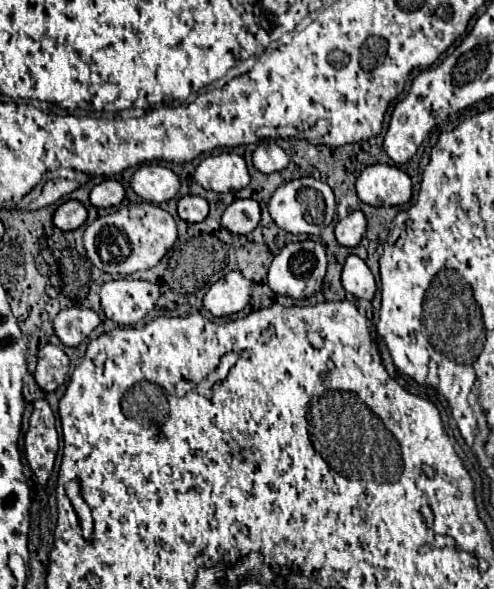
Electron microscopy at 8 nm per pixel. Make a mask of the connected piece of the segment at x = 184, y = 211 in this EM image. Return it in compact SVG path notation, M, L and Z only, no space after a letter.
M182 196L178 200L178 216L186 222L202 222L208 216L208 202L202 196Z

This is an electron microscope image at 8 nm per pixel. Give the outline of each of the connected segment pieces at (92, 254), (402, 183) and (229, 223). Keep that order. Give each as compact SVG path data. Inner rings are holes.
M140 202L132 206L122 206L116 212L100 216L92 224L88 224L88 228L84 230L84 250L94 266L110 274L127 276L156 266L172 248L176 236L176 222L166 210L152 202ZM100 256L122 256L122 259L120 263L109 264L103 262Z
M374 164L358 176L356 192L370 206L402 206L410 202L412 182L398 166Z
M252 198L234 200L222 214L222 226L232 234L248 234L260 222L260 206Z

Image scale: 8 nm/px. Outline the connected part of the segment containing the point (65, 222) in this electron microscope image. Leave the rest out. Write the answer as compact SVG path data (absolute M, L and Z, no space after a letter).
M68 200L54 212L54 226L60 230L76 230L86 222L86 208L78 200Z

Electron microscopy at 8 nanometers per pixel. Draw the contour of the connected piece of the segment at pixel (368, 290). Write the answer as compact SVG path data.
M348 256L342 268L342 286L346 292L354 294L356 298L362 300L372 300L374 292L376 292L376 284L374 284L374 276L368 270L366 262L358 256Z

